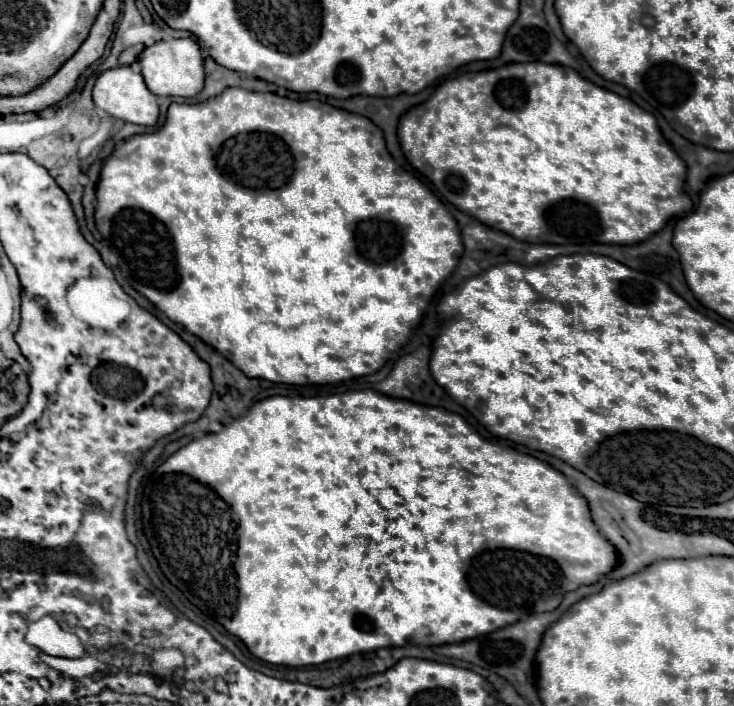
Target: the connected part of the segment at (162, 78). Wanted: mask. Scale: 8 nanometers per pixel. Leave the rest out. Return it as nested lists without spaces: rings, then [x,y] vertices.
[[[173,38],[161,40],[149,48],[145,48],[139,56],[141,74],[145,78],[147,88],[157,96],[181,96],[181,98],[195,98],[205,86],[205,70],[203,70],[203,56],[199,44],[191,38]]]

